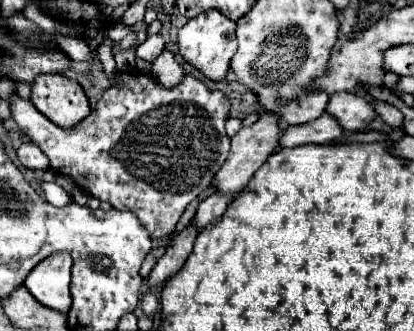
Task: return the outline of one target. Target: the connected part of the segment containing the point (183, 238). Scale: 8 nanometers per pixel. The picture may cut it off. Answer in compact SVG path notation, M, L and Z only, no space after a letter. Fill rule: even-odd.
M194 222L184 226L184 230L174 236L172 244L166 248L164 256L158 258L156 266L150 272L150 278L148 278L150 288L154 288L156 284L164 284L174 272L178 272L184 266L186 258L190 256L192 248L194 248L196 236L198 236L198 228L194 226Z

